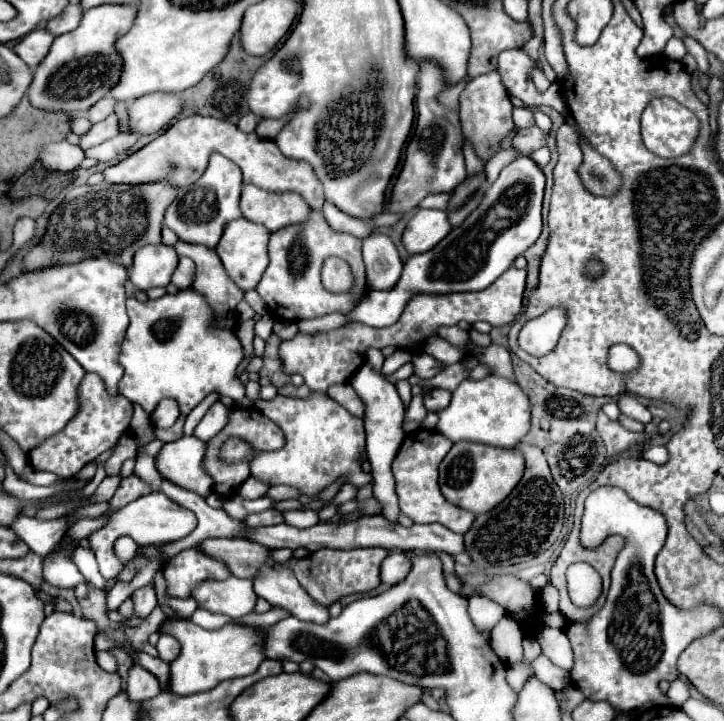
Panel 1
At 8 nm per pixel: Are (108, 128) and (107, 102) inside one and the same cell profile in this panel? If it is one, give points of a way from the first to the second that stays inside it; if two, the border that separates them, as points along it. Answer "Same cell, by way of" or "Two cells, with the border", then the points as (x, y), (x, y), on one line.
Two cells, with the border (91, 124), (99, 123), (100, 121), (103, 121), (104, 119), (107, 119), (110, 115), (114, 114)

